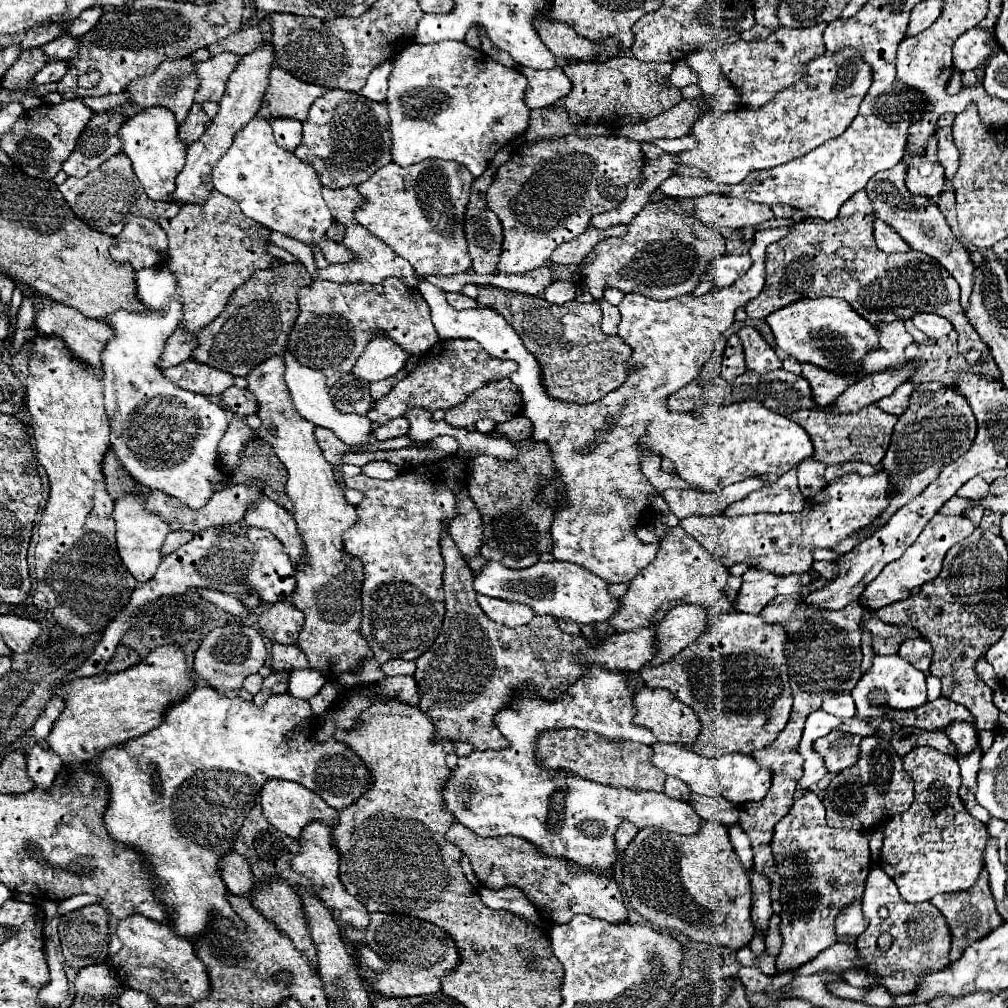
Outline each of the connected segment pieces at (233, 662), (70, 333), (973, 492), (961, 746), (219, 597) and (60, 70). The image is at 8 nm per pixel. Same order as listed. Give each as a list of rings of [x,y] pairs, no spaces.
[[[228,624],[220,630],[212,630],[200,644],[200,648],[194,654],[194,672],[196,676],[210,682],[210,686],[218,692],[228,690],[240,690],[246,676],[258,672],[266,662],[266,650],[264,640],[258,630],[252,626],[242,624]]]
[[[38,296],[40,302],[36,302],[36,326],[42,334],[46,336],[58,336],[60,340],[64,340],[64,344],[84,362],[88,362],[88,366],[94,368],[102,368],[100,362],[100,354],[104,350],[104,346],[108,344],[108,340],[112,338],[112,328],[108,328],[108,324],[94,320],[94,318],[86,318],[84,314],[80,314],[76,308],[48,300],[44,296]]]
[[[974,476],[974,478],[970,478],[970,480],[958,490],[958,496],[962,496],[962,498],[970,498],[970,500],[982,498],[984,494],[988,494],[988,482],[986,482],[982,476]]]
[[[956,720],[956,722],[948,724],[946,726],[946,734],[956,744],[958,754],[968,754],[978,744],[978,732],[976,732],[976,728],[972,724],[968,724],[968,722],[962,722],[962,720]]]
[[[198,590],[198,594],[200,594],[204,600],[208,600],[208,602],[212,602],[212,604],[216,604],[218,608],[226,610],[228,614],[248,616],[246,606],[244,606],[236,596],[232,596],[232,594],[224,594],[224,592],[216,592],[216,590]]]
[[[50,60],[34,78],[34,82],[40,86],[40,84],[48,84],[48,82],[58,82],[66,72],[68,72],[68,66],[70,62],[66,60]]]

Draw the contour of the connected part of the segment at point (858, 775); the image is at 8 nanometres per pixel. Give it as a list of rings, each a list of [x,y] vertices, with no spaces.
[[[884,736],[862,738],[856,764],[838,772],[824,790],[822,798],[826,809],[826,821],[830,827],[863,831],[869,831],[888,822],[892,814],[908,810],[912,800],[914,800],[912,776],[902,768],[900,756],[892,750],[890,740]]]

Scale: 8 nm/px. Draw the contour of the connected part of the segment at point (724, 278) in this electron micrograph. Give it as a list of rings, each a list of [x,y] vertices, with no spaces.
[[[724,254],[710,264],[708,276],[716,282],[716,286],[730,286],[742,274],[746,274],[750,266],[752,266],[750,254]]]

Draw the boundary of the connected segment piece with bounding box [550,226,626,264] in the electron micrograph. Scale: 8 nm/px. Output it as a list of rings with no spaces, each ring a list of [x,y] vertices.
[[[614,226],[612,230],[586,230],[580,234],[580,238],[574,238],[572,242],[566,242],[564,246],[558,246],[552,252],[550,262],[554,264],[580,264],[586,254],[592,252],[592,248],[604,240],[606,236],[624,236],[626,226]]]

